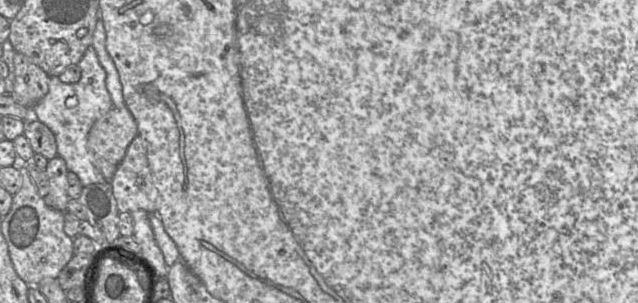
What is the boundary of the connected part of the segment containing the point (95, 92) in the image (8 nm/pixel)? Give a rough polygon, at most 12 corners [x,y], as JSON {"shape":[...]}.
{"shape":[[92,46],[78,82],[51,76],[34,118],[85,186],[108,182],[88,134],[112,108]]}

